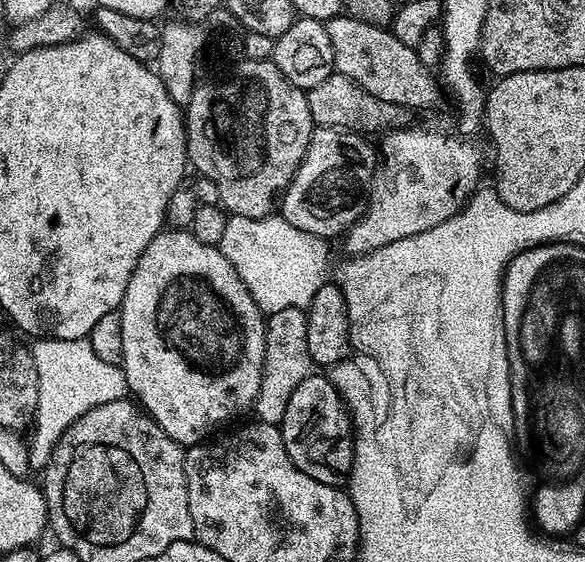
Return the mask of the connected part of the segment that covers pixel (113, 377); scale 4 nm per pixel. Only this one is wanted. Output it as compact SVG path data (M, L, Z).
M39 338L33 343L30 349L39 376L39 406L30 430L28 450L31 469L40 472L47 466L57 441L77 419L102 404L125 397L129 389L123 369L99 359L87 338Z

